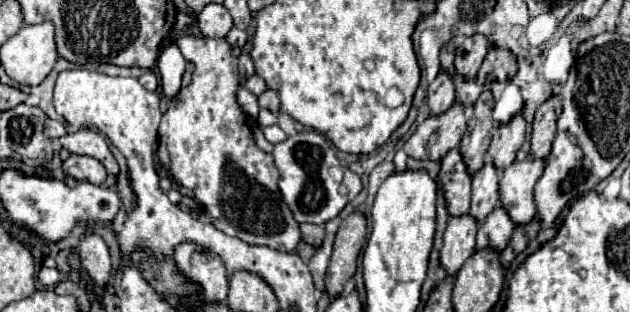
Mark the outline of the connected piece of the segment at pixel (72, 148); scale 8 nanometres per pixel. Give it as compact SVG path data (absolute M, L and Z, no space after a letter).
M81 128L75 134L65 134L63 138L59 138L59 142L71 154L87 154L91 158L97 158L107 168L107 172L111 172L111 174L119 172L119 166L111 154L107 142L103 140L103 136L99 132L95 132L91 128Z

